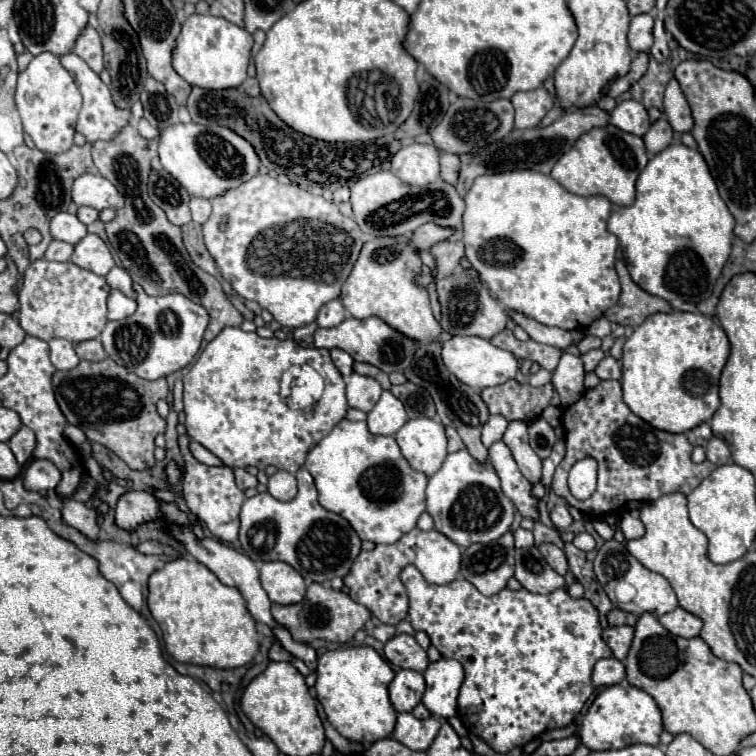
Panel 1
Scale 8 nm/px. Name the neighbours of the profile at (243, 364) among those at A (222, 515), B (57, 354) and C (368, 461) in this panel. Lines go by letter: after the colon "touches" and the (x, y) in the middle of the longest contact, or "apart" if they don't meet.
A: touches (226, 465)
B: apart
C: touches (320, 440)

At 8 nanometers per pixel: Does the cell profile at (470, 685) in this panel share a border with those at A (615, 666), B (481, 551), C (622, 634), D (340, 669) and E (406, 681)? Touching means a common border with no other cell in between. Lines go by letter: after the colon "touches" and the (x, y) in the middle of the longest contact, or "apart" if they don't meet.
A: touches (592, 670)
B: touches (478, 589)
C: touches (606, 643)
D: apart
E: apart

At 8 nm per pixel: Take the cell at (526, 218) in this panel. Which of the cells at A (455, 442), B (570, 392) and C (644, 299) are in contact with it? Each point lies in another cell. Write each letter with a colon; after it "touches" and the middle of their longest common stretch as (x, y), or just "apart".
A: apart
B: apart
C: touches (619, 284)

